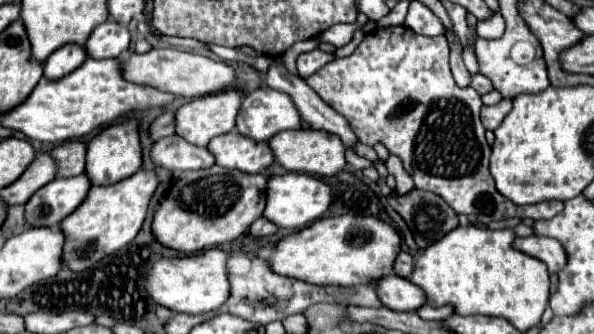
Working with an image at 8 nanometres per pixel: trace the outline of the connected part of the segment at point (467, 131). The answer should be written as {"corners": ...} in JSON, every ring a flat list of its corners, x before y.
{"corners":[[406,25,398,27,378,27,370,31,358,49,344,59,334,59,332,63,318,69,314,75,306,79,306,83,340,115,344,115,358,139,364,145,374,145,382,141,390,153,398,155,404,161,404,169,414,179,414,187,422,191,430,191,442,197,458,215,476,215,480,223,504,221,504,219,552,219,558,215,564,205,560,201,544,201,538,205,512,205,506,197,502,197,494,185,494,179,488,171,490,161,490,145,484,137,484,127,480,123,480,107,482,99,472,87,458,87,450,73,448,63,448,41,444,35,440,37,424,37,414,33]]}

